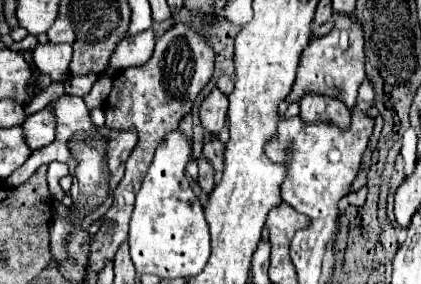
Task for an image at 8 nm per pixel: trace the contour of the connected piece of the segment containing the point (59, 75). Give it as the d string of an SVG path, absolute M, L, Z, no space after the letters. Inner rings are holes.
M44 44L36 46L34 50L34 64L42 74L48 74L54 82L64 82L70 78L68 64L70 64L72 48L70 44Z

